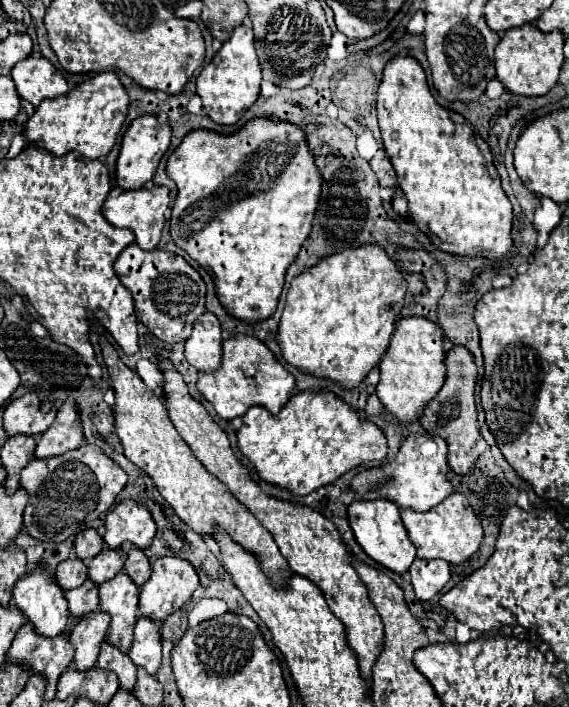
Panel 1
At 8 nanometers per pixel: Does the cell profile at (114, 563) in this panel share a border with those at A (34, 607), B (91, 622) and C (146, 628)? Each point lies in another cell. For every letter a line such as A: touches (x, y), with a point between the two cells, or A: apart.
A: apart
B: apart
C: apart

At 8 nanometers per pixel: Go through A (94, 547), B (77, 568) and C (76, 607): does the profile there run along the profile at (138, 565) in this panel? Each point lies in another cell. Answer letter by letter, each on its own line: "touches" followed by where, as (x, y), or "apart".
A: apart
B: apart
C: apart

